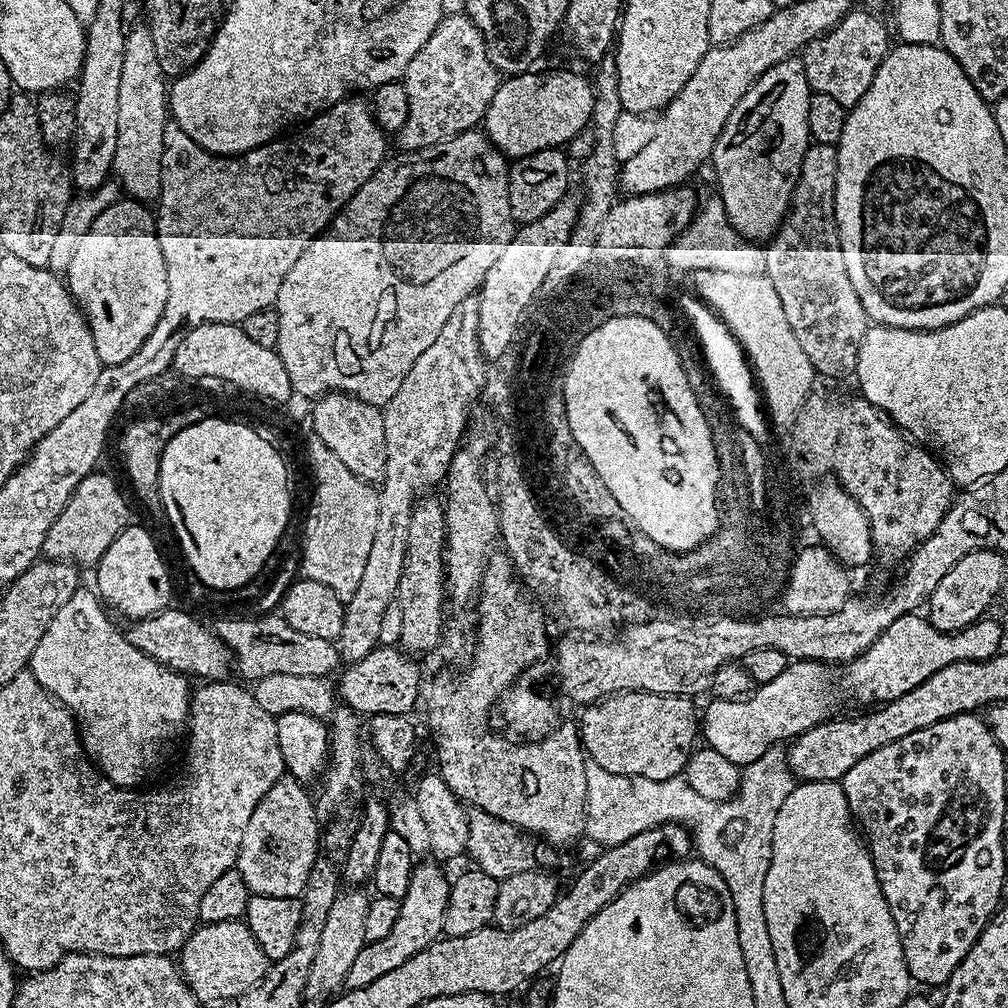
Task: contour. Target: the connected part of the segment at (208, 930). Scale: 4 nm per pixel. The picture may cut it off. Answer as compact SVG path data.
M243 919L201 923L178 953L180 975L200 1002L233 1000L235 996L241 996L262 979L269 963L267 954L258 946Z

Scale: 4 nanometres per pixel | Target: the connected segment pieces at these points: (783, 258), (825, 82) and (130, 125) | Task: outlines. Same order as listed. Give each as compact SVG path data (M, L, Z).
M809 143L806 154L802 158L802 166L796 173L796 188L792 191L792 206L788 210L788 215L780 231L773 236L767 247L764 248L764 270L763 275L774 286L778 298L782 301L782 310L786 313L786 320L790 322L790 328L794 330L794 338L798 338L798 346L802 346L802 351L806 353L806 358L810 358L810 366L813 373L829 376L832 380L844 380L855 377L858 366L858 350L862 346L862 338L868 333L870 321L858 294L854 290L854 282L850 282L850 274L846 270L846 258L842 254L842 242L840 241L840 226L836 223L836 175L838 174L838 154L837 145Z
M849 10L824 36L810 40L802 49L804 73L812 92L835 98L846 110L851 110L874 82L878 66L888 57L888 32L879 15L868 10Z
M144 22L137 28L129 27L124 37L122 82L118 86L118 146L112 171L119 187L137 202L155 201L160 194L164 128L170 123L170 96L164 83L166 77L158 66L158 54L154 54L151 27Z

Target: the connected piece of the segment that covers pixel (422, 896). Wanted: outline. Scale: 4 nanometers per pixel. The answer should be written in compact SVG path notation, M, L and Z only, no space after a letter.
M428 862L417 863L412 869L410 890L406 890L403 900L400 901L398 922L394 922L390 934L386 934L386 938L381 940L365 943L358 958L354 958L354 966L350 966L350 974L346 974L344 979L348 988L370 986L374 978L382 978L382 974L390 974L390 970L398 970L398 966L402 966L406 958L414 958L414 954L426 950L426 946L441 939L450 880L449 877L444 877L444 872L438 865L424 863Z

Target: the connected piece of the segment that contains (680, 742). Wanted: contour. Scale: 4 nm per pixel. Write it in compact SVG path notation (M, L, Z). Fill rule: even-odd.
M622 692L587 705L578 719L587 759L610 774L669 780L687 769L698 741L698 710L687 696Z

